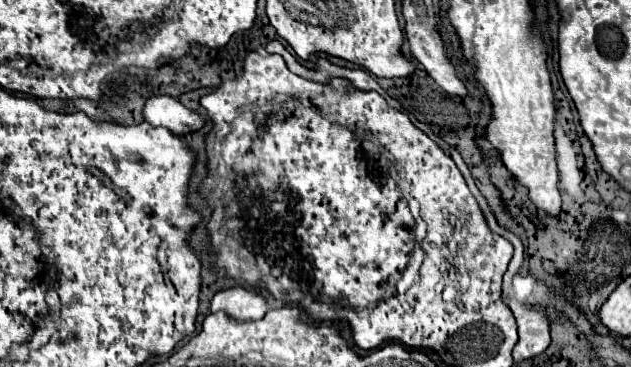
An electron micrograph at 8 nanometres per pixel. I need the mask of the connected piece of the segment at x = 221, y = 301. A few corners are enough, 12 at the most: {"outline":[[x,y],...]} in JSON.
{"outline":[[245,287],[215,293],[211,311],[233,321],[261,319],[269,307]]}

